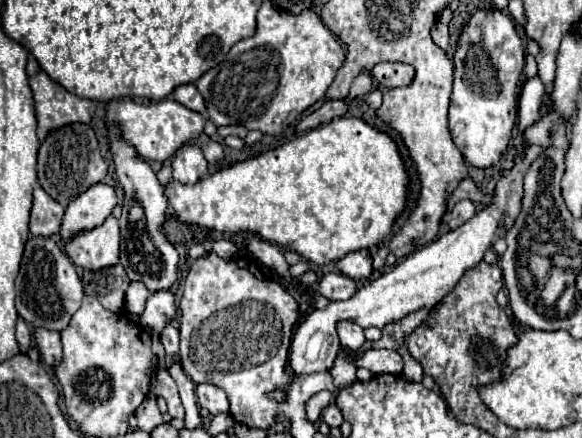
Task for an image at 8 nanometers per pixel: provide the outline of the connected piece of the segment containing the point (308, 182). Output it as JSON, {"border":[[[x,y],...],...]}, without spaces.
{"border":[[[334,118],[284,146],[268,150],[258,158],[236,162],[192,186],[170,180],[166,196],[182,222],[214,228],[224,234],[252,232],[322,266],[344,258],[348,252],[374,248],[392,234],[394,220],[406,208],[408,172],[396,140],[388,132],[376,130],[364,118]]]}

